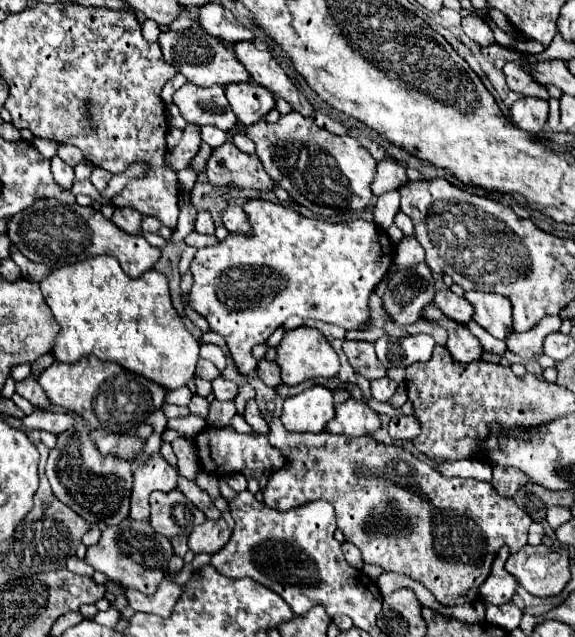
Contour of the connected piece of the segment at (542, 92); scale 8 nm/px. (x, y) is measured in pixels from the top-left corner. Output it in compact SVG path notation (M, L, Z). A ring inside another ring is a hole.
M506 63L506 67L502 69L508 81L508 87L520 95L534 95L538 99L550 99L550 93L546 87L542 87L540 83L536 83L524 69L520 69L518 63Z

